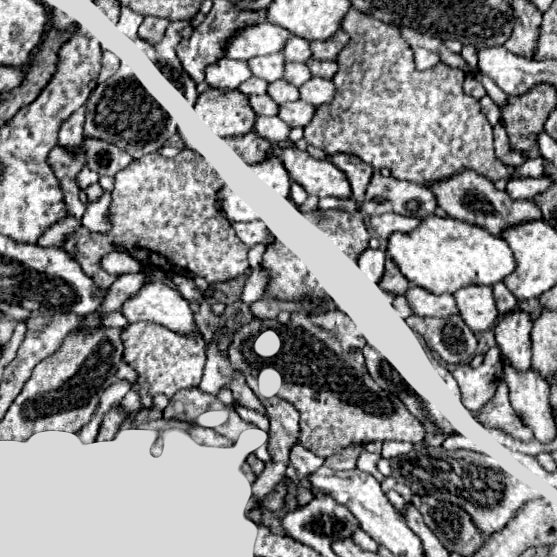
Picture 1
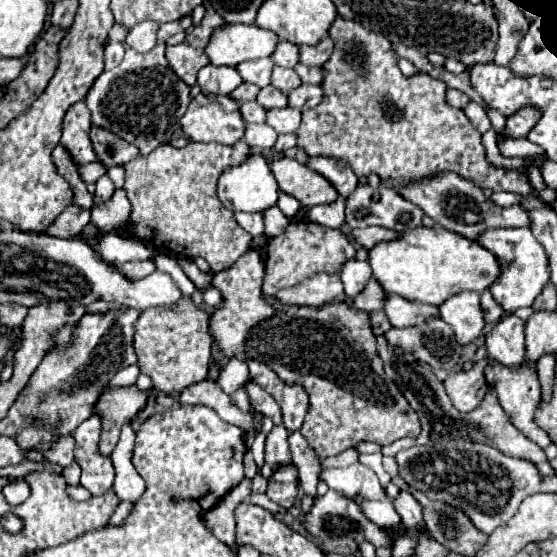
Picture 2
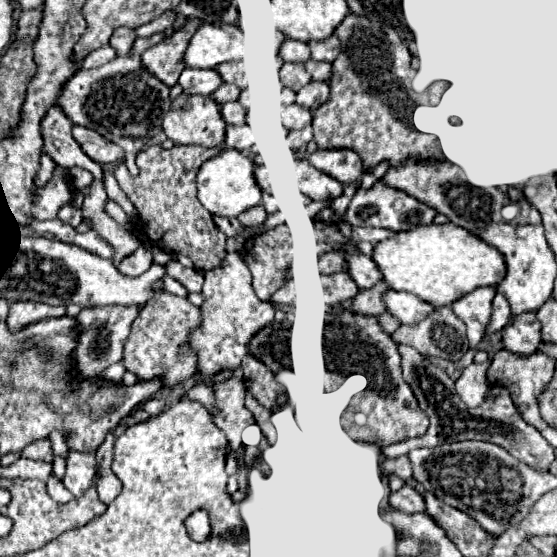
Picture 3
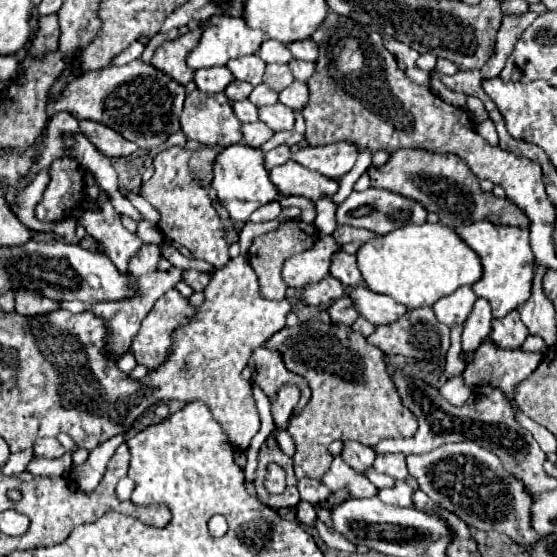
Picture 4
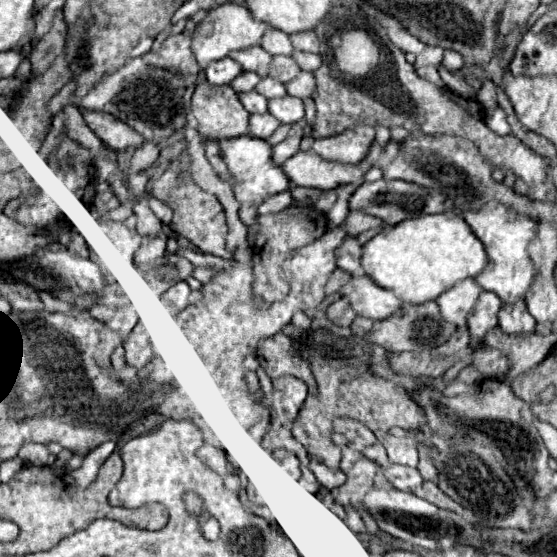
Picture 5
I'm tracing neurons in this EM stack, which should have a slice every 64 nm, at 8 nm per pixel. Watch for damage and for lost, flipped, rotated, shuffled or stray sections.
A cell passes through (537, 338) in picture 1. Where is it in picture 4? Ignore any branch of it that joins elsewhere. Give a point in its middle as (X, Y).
(538, 315)

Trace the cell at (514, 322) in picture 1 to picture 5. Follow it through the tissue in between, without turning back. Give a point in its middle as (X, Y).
(515, 319)

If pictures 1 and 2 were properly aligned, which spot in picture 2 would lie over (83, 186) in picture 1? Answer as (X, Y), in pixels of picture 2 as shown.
(92, 176)

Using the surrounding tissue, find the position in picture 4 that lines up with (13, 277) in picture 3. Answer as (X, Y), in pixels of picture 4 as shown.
(20, 276)

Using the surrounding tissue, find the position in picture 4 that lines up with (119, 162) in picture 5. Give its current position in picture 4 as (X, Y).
(113, 167)

